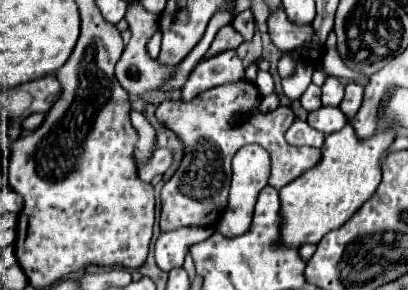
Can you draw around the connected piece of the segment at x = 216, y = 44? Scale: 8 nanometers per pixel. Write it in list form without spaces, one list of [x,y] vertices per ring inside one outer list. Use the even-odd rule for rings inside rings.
[[[223,26],[219,32],[217,32],[217,36],[215,36],[215,40],[213,40],[213,44],[211,44],[211,48],[209,48],[209,58],[211,56],[217,56],[217,54],[221,54],[221,52],[225,52],[225,50],[235,50],[235,48],[239,48],[241,44],[243,44],[245,40],[243,40],[243,36],[237,36],[237,30],[233,30],[233,26]]]

